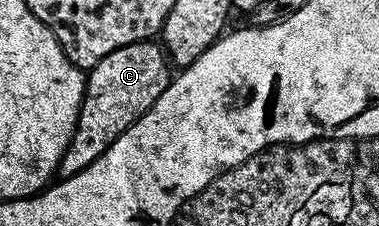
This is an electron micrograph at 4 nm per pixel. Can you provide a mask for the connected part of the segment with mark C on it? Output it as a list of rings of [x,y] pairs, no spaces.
[[[145,40],[110,52],[94,69],[87,71],[84,83],[84,99],[80,105],[80,115],[72,133],[70,144],[60,160],[60,178],[69,178],[85,170],[130,124],[134,124],[167,88],[170,81],[170,59],[163,45]]]

